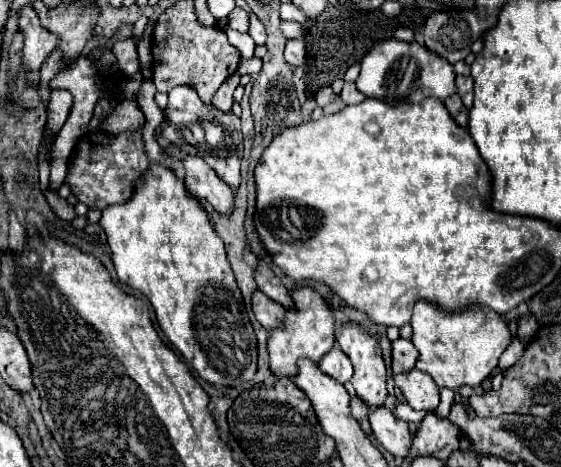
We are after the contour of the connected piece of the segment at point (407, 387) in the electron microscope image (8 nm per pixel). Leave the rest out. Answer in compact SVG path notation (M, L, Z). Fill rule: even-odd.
M412 368L406 374L394 376L394 382L402 390L410 408L426 410L426 412L434 412L438 408L438 402L440 402L438 388L436 384L432 384L432 378L420 372L418 368Z

